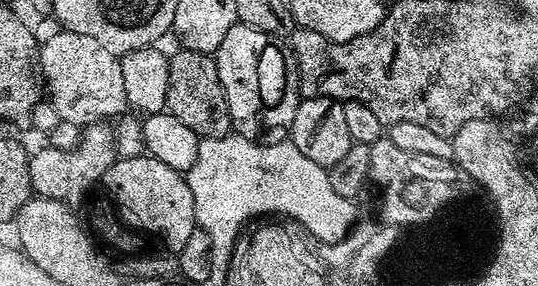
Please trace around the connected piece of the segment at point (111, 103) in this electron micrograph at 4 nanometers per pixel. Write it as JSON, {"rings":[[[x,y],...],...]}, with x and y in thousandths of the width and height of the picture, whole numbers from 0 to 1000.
{"rings":[[[117,101],[72,164],[71,231],[87,346],[100,364],[113,427],[154,448],[236,388],[221,199],[171,126]]]}

